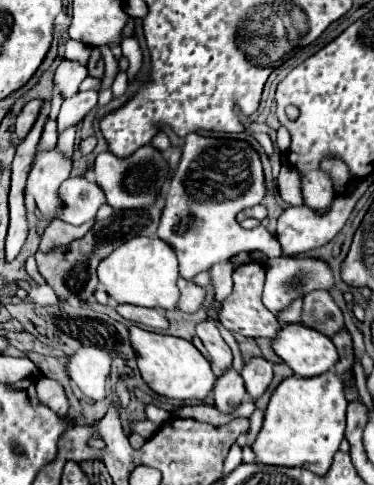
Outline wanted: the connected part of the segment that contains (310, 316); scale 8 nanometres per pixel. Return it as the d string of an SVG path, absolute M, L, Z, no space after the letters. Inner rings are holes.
M314 290L304 298L302 318L304 326L320 330L328 338L332 338L338 330L344 328L344 316L328 290Z

